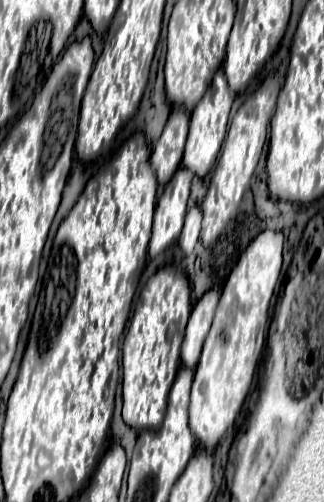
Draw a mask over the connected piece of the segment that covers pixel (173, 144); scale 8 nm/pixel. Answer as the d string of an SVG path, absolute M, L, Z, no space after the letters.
M174 107L164 133L160 135L158 143L154 145L150 161L156 171L160 187L164 187L180 167L184 143L186 143L186 135L188 135L188 121L190 121L190 115L184 109Z

